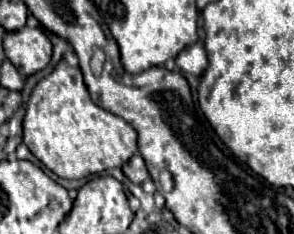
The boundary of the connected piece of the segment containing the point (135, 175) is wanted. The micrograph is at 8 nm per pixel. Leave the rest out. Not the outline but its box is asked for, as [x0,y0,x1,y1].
[122,154,150,184]

